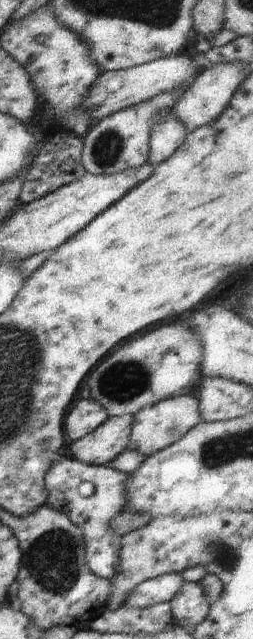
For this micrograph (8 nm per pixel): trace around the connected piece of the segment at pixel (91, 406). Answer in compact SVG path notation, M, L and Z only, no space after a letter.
M77 398L65 415L65 435L70 443L92 433L109 418L107 411L96 400Z

